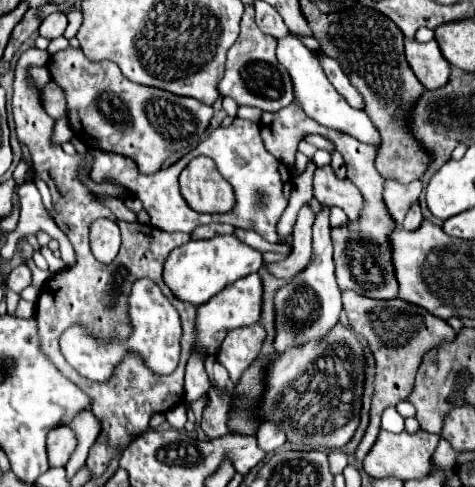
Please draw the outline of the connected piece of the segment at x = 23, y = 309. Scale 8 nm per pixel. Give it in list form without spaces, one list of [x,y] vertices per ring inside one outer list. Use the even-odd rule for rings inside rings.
[[[20,299],[18,308],[16,310],[16,317],[18,318],[31,318],[34,316],[36,311],[36,304],[33,302]]]

